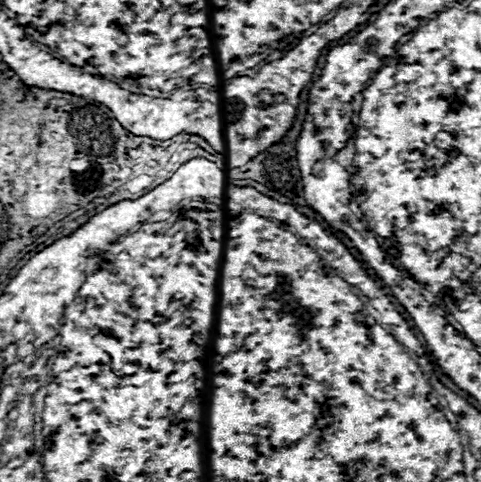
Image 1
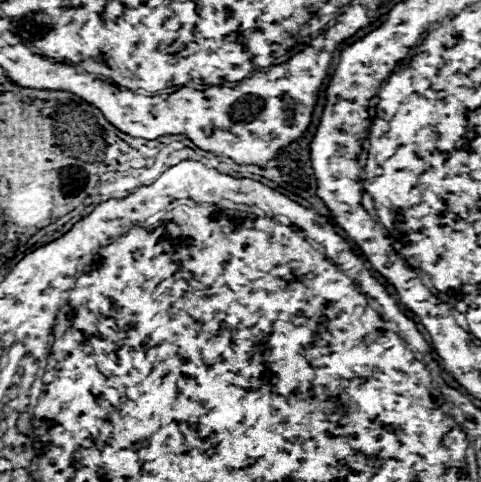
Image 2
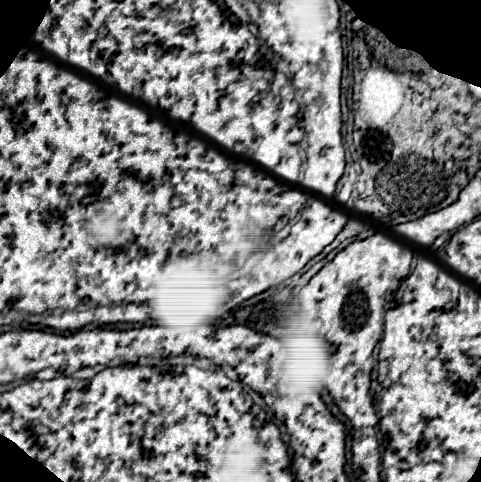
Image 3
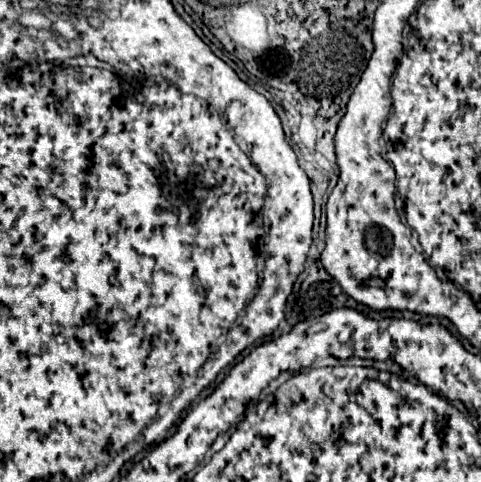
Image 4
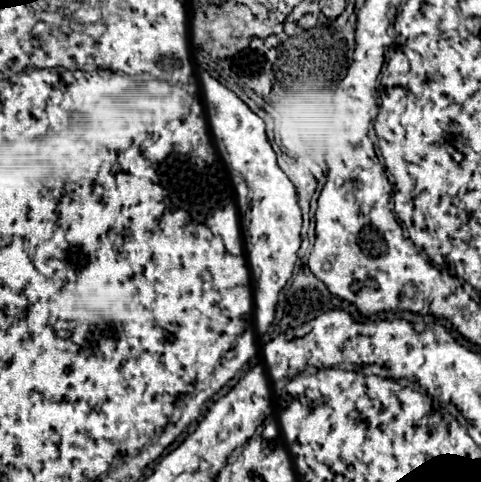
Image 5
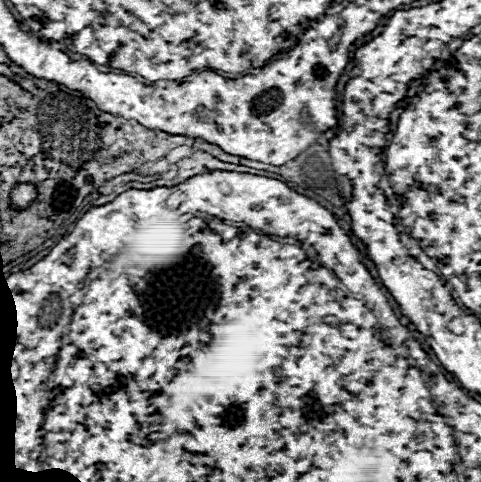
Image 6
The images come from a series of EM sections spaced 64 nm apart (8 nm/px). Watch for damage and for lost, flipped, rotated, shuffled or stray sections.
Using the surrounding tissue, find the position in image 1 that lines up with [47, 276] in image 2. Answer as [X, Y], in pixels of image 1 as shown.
[57, 275]

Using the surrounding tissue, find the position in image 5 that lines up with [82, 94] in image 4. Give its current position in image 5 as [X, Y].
[89, 97]

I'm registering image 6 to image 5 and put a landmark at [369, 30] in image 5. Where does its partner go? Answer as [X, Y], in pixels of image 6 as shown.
[51, 71]

